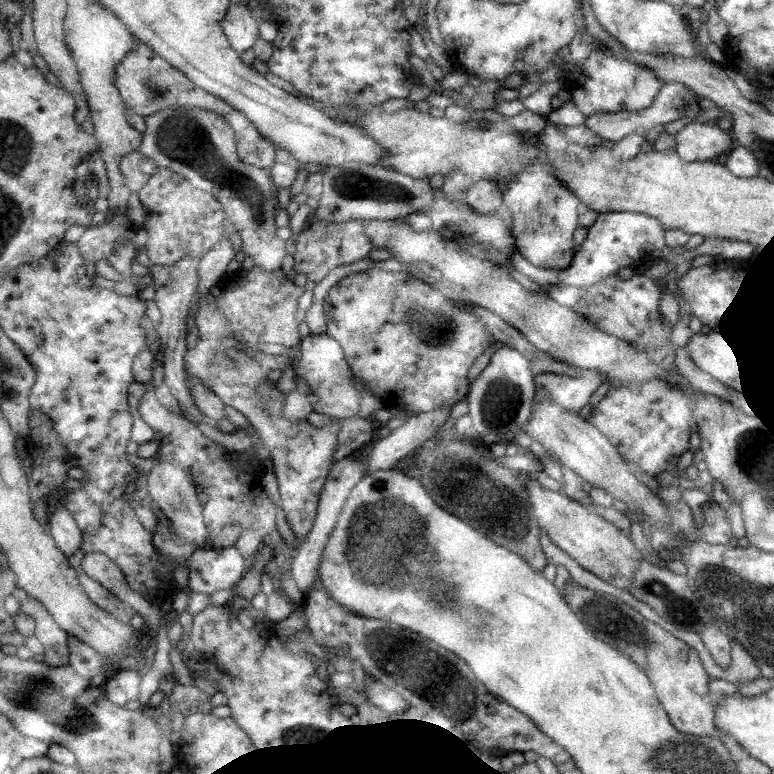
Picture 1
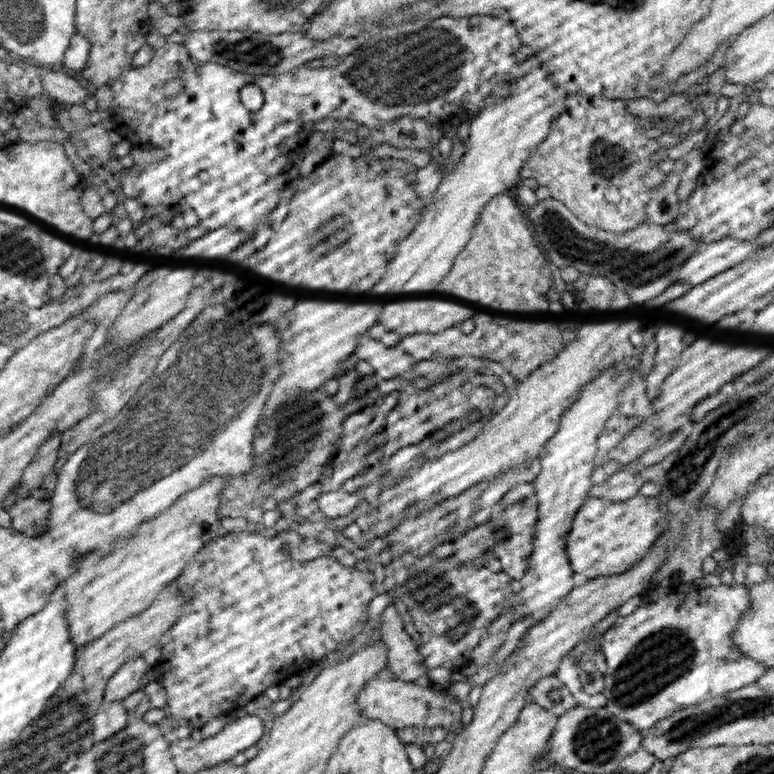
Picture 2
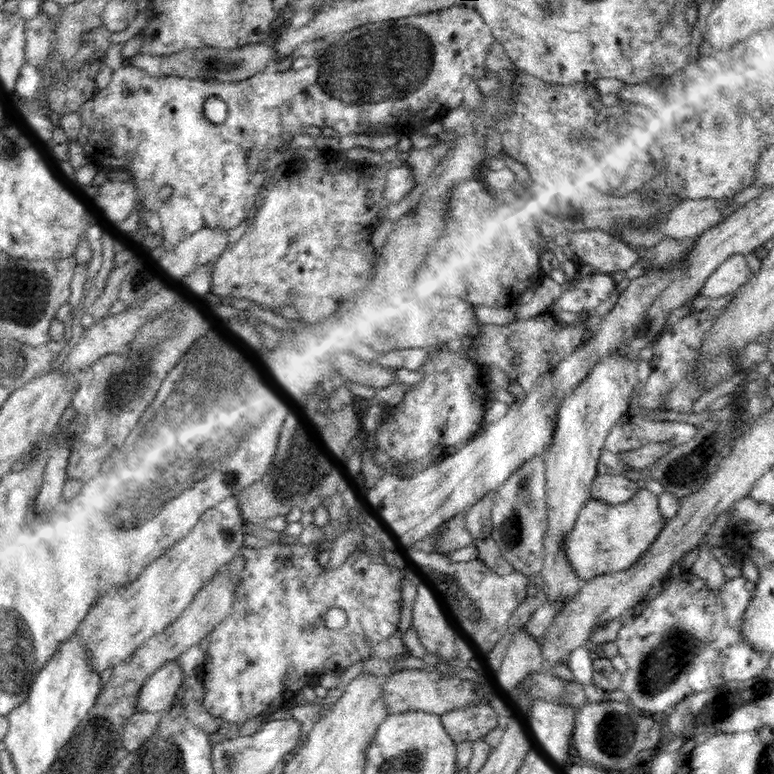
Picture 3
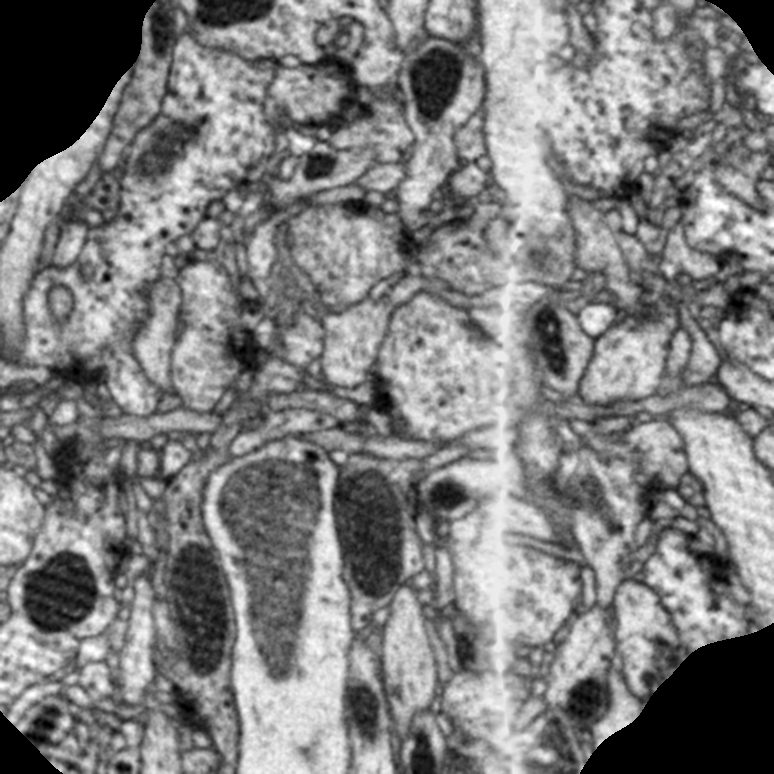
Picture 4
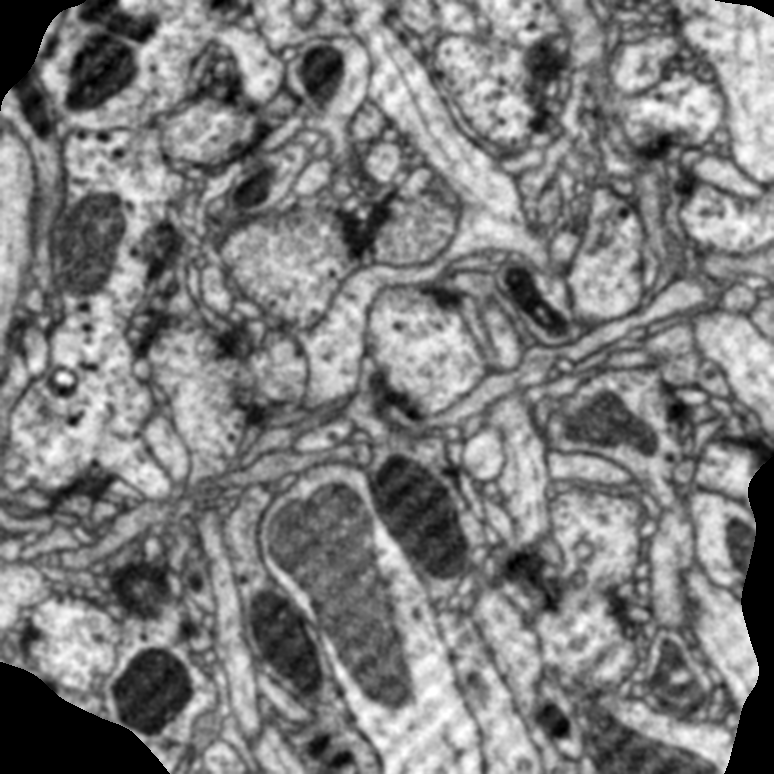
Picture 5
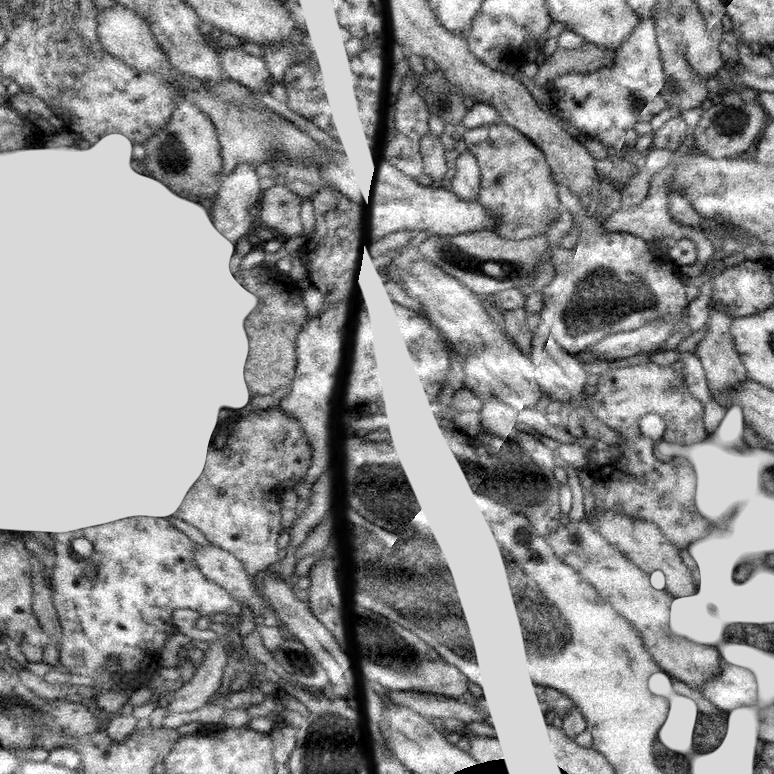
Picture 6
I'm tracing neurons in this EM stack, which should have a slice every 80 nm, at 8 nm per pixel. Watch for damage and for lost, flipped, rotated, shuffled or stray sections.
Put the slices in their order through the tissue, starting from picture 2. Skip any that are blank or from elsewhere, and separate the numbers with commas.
2, 3, 6, 5, 4, 1

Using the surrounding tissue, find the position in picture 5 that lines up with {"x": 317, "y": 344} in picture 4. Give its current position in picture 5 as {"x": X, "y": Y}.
{"x": 303, "y": 364}

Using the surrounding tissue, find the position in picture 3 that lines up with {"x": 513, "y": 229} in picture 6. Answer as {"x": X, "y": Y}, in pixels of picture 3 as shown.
{"x": 550, "y": 537}

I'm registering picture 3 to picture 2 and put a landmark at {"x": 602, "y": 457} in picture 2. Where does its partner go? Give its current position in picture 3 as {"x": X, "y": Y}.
{"x": 605, "y": 457}

